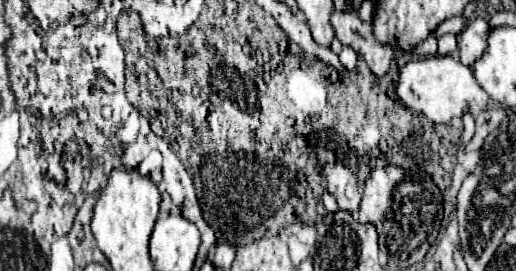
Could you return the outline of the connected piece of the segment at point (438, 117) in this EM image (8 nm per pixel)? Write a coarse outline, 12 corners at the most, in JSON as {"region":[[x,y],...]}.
{"region":[[450,55],[408,61],[396,93],[448,123],[490,99]]}

